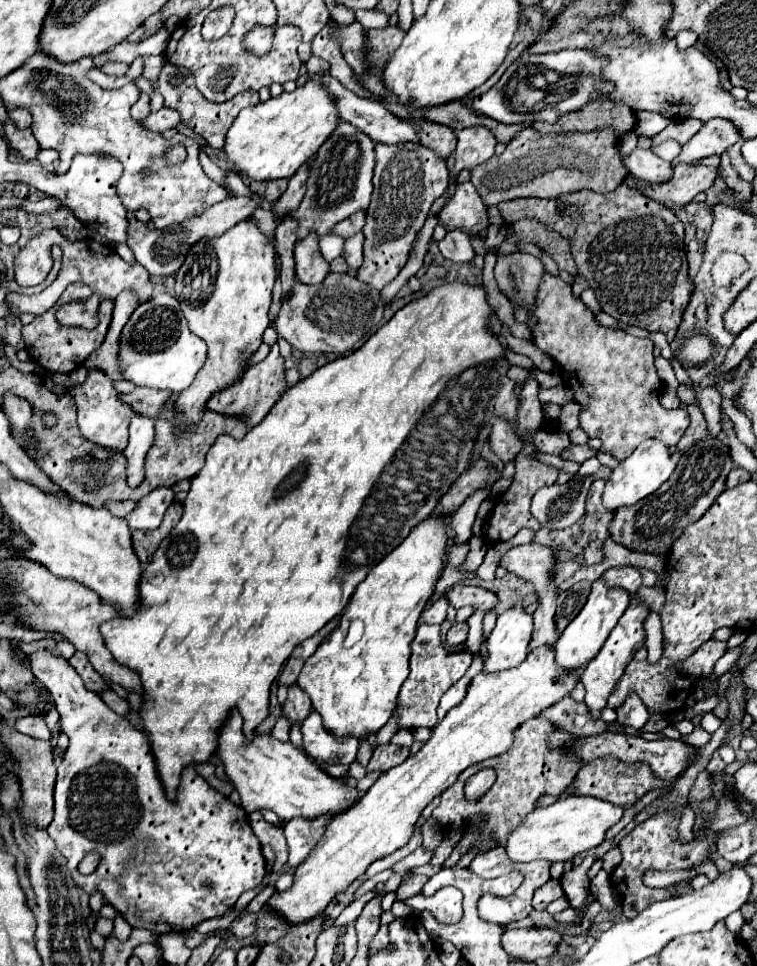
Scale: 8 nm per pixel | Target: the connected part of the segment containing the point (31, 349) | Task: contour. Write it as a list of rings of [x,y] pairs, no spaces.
[[[74,283],[74,285],[68,285],[66,291],[62,293],[62,296],[58,300],[58,303],[48,309],[46,313],[42,315],[36,315],[36,319],[30,323],[30,325],[24,325],[22,327],[22,339],[26,343],[26,351],[30,353],[30,357],[34,359],[34,363],[38,363],[40,367],[44,367],[46,371],[60,371],[60,373],[70,373],[72,369],[78,369],[82,367],[82,361],[86,361],[86,357],[90,353],[94,353],[102,341],[104,341],[104,335],[108,331],[108,325],[110,325],[110,317],[112,317],[112,307],[114,303],[112,301],[102,301],[100,303],[100,309],[98,309],[98,327],[96,329],[84,329],[84,327],[64,327],[58,323],[56,319],[56,311],[66,305],[74,298],[88,299],[90,297],[90,289],[84,285],[84,283]]]

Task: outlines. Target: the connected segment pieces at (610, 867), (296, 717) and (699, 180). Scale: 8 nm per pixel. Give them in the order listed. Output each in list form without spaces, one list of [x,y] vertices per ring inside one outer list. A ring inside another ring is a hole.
[[[618,847],[609,850],[603,857],[603,869],[609,874],[620,864],[622,856]]]
[[[298,685],[288,687],[288,699],[286,699],[282,711],[284,711],[284,715],[290,719],[290,723],[294,725],[294,723],[304,721],[304,719],[308,717],[310,709],[312,709],[310,697],[308,697]]]
[[[718,155],[704,157],[688,165],[680,163],[675,166],[672,179],[666,181],[664,185],[646,187],[642,189],[642,193],[646,193],[654,201],[660,201],[660,203],[672,201],[679,209],[683,208],[698,193],[706,191],[714,183],[718,175],[718,163],[720,163]]]

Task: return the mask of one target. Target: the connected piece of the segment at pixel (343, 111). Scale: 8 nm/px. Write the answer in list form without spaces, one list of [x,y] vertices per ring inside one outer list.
[[[327,74],[322,78],[326,91],[332,93],[338,101],[342,121],[356,125],[360,131],[370,135],[374,141],[382,143],[402,143],[418,141],[418,135],[408,121],[400,121],[386,107],[376,101],[360,99],[352,91],[344,89],[338,79]]]

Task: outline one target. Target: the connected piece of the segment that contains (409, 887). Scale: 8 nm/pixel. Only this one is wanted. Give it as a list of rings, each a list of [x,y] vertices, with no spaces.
[[[413,874],[413,876],[411,876],[411,878],[407,882],[401,884],[398,888],[398,898],[400,898],[401,900],[405,900],[408,897],[412,897],[421,893],[422,888],[427,881],[428,877],[426,876]]]

